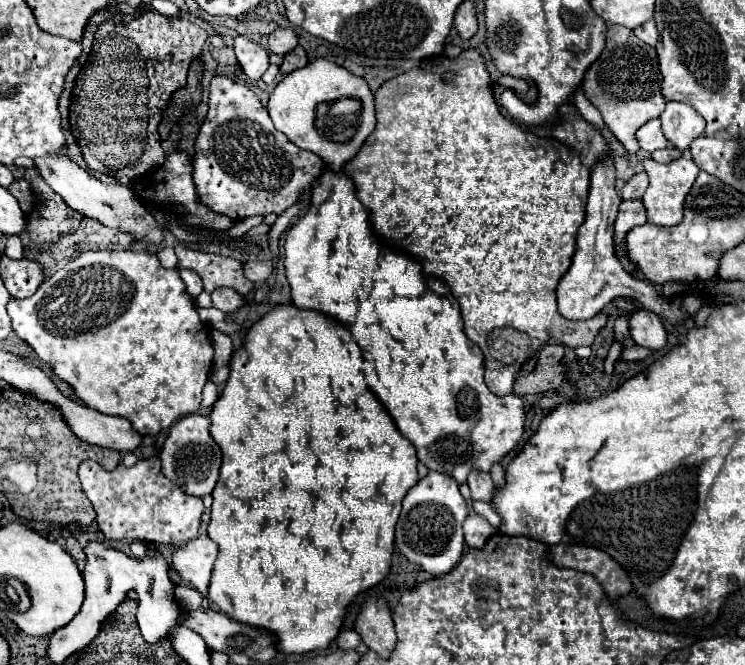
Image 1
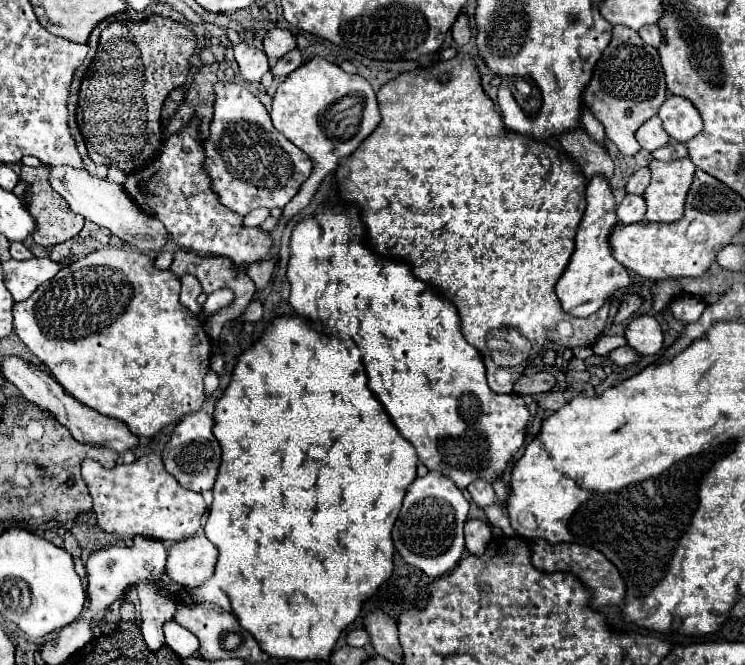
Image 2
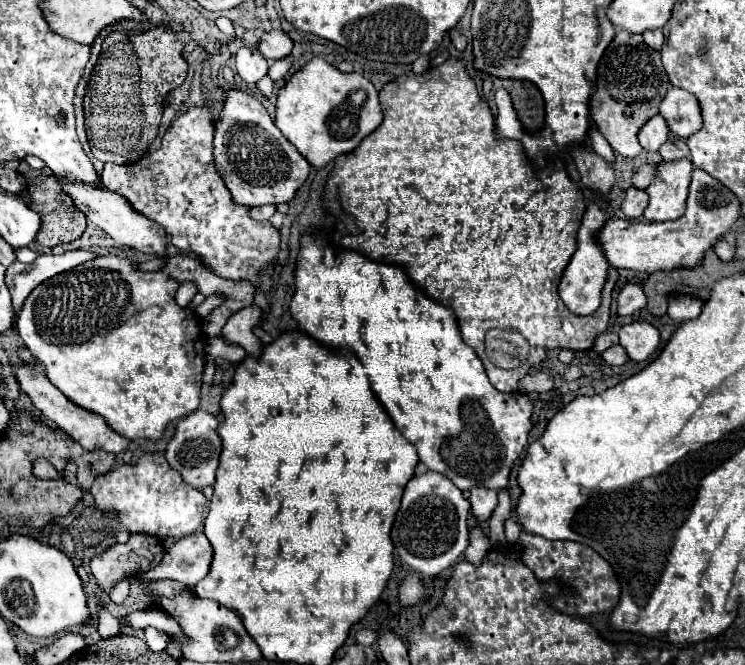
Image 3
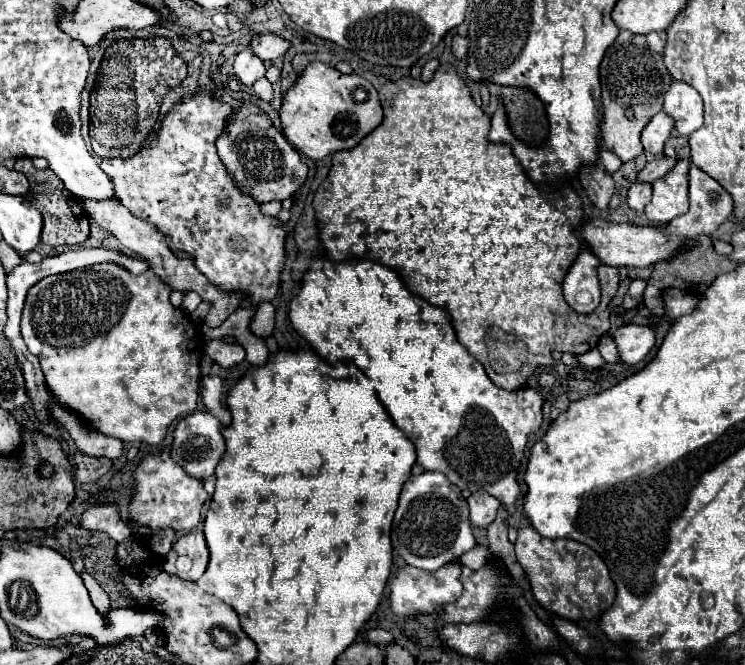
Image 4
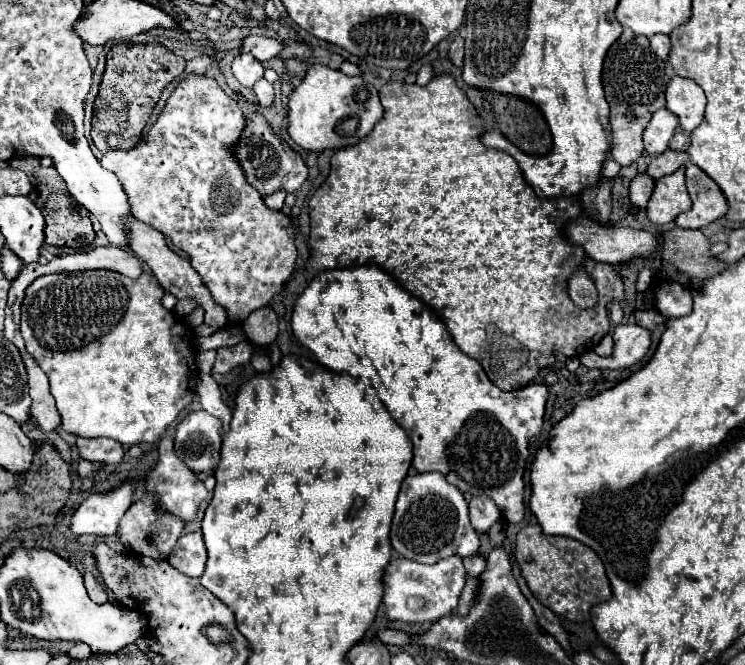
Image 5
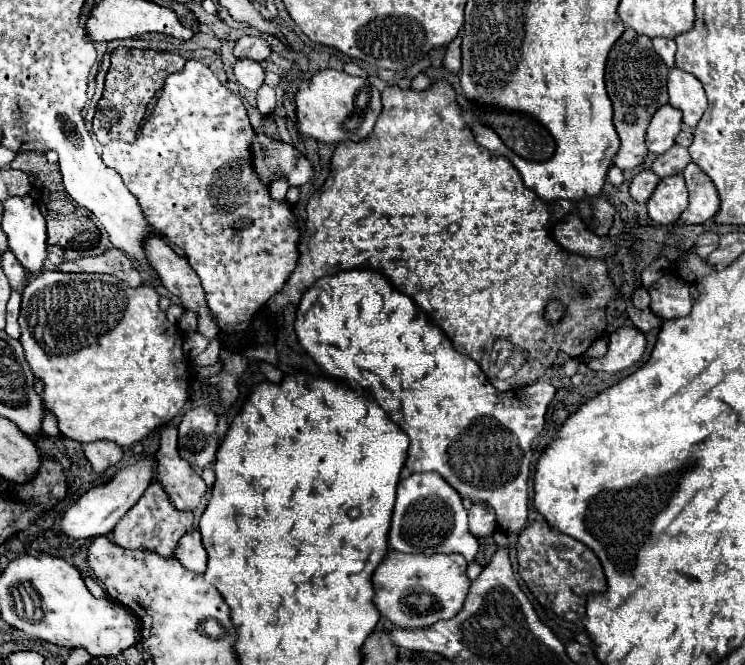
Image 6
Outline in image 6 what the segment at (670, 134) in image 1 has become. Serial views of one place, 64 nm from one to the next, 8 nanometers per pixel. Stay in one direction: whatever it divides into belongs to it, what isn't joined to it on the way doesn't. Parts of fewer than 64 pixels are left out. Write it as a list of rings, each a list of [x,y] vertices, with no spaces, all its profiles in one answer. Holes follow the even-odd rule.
[[[674,66],[668,74],[668,94],[670,104],[684,112],[684,124],[694,128],[706,110],[706,94],[702,82],[696,80],[696,76],[690,72]]]

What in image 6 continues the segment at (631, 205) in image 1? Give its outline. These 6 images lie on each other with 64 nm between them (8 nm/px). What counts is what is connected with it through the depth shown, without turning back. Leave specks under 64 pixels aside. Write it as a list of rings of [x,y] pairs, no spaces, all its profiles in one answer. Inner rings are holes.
[[[642,170],[634,176],[632,184],[630,184],[630,194],[636,202],[646,202],[650,198],[650,194],[654,192],[654,188],[658,186],[660,176],[656,176],[652,170]]]

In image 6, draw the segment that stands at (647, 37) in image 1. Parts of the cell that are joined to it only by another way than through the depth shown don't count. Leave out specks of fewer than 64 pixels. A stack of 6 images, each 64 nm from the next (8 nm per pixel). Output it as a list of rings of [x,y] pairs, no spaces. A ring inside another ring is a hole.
[[[654,38],[654,48],[660,54],[660,58],[664,60],[664,64],[668,68],[674,66],[674,54],[676,54],[676,42],[670,38]]]

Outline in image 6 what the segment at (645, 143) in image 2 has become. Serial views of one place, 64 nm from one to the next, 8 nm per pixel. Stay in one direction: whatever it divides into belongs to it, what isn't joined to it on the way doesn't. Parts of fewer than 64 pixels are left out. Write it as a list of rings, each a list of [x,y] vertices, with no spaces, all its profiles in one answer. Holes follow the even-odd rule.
[[[664,104],[648,126],[646,146],[652,154],[664,154],[670,146],[674,146],[676,136],[682,128],[682,112],[670,104]]]

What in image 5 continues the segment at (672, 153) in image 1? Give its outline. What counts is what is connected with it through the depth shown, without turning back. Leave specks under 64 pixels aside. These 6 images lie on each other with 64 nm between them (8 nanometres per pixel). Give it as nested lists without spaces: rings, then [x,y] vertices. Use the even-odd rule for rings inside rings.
[[[682,130],[676,132],[674,138],[670,140],[672,150],[688,150],[688,146],[690,146],[690,136],[686,132],[682,132]]]

